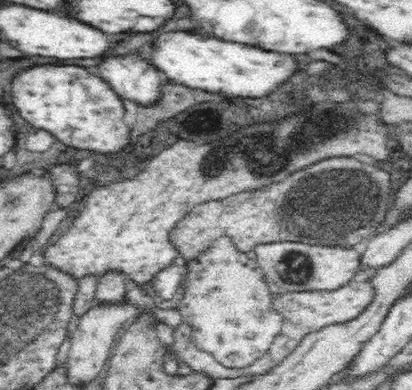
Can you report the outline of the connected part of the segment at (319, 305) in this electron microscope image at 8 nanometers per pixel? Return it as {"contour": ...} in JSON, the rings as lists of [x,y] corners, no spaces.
{"contour":[[[350,281],[346,285],[331,291],[283,292],[276,296],[276,308],[284,314],[284,332],[276,338],[278,346],[271,345],[270,352],[280,352],[280,363],[300,344],[306,335],[318,332],[334,324],[355,320],[367,311],[376,298],[376,287],[372,282]]]}

